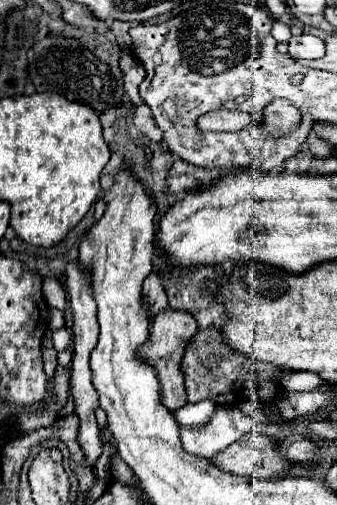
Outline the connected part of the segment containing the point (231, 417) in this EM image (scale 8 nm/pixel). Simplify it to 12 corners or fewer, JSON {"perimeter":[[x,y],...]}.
{"perimeter":[[217,407],[207,427],[181,427],[185,451],[215,457],[249,431],[267,433],[239,407]]}

